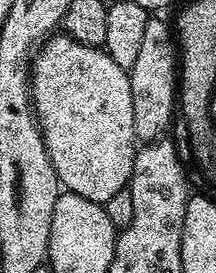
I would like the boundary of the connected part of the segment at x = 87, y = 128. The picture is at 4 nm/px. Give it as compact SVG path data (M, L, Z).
M63 32L53 33L52 37L37 49L30 63L30 85L32 87L32 109L36 112L36 121L40 123L40 135L46 144L46 152L50 156L50 164L58 176L61 187L67 193L86 196L86 200L91 202L106 203L120 189L127 187L128 182L132 179L132 169L136 159L138 149L138 139L134 132L134 96L130 92L130 80L128 79L129 71L118 68L114 60L98 46L83 46L78 44L78 40L69 38Z

